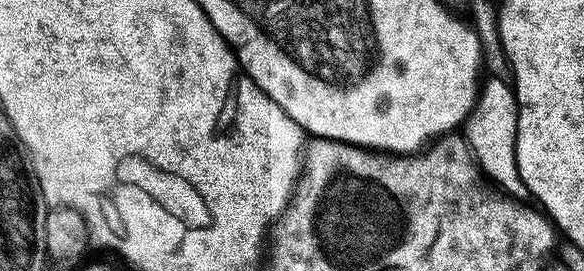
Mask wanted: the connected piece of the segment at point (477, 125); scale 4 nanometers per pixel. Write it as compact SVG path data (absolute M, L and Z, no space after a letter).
M494 77L481 86L478 99L464 122L464 136L479 170L490 176L506 195L526 193L526 185L516 163L516 131L518 130L518 101L513 88Z

